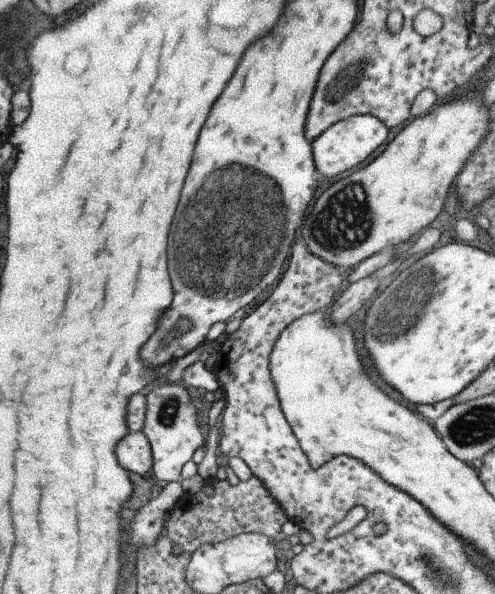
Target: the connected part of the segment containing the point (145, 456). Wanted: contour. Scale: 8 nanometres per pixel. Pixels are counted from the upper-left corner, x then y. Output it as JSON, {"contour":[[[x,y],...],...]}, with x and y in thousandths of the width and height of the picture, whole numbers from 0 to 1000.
{"contour":[[[263,727],[238,749],[238,773],[259,793],[281,796],[299,810],[309,793],[309,756],[301,736],[287,727]]]}

